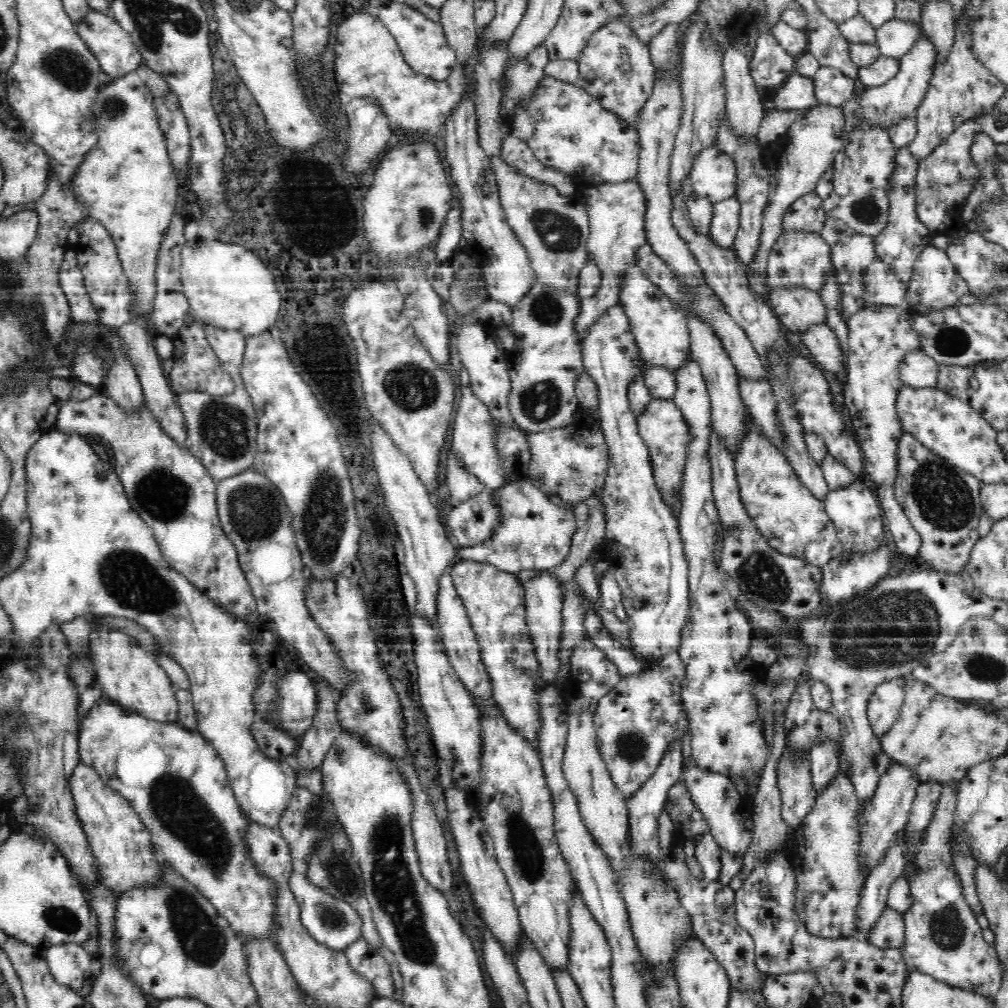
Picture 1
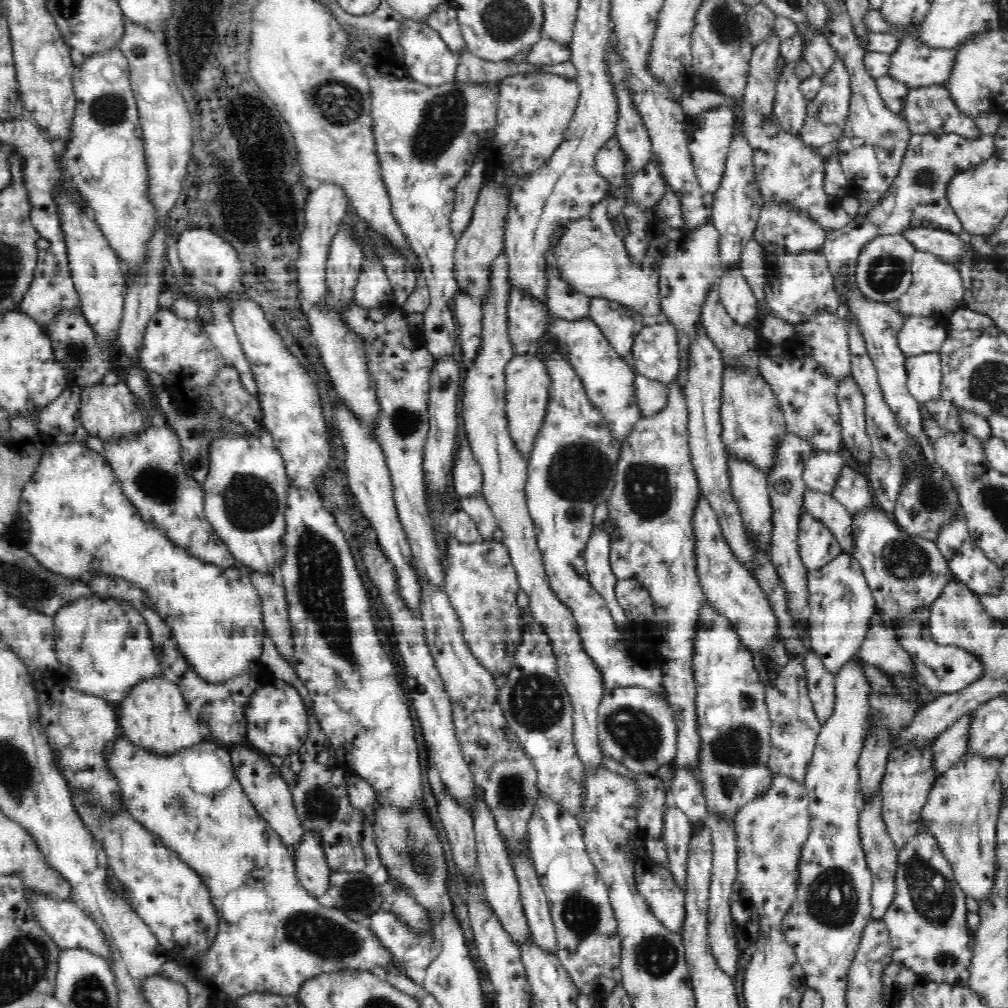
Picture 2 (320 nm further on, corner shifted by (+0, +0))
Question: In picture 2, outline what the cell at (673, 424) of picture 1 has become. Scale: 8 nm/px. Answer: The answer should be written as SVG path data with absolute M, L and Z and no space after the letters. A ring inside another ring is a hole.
M636 375L634 391L635 405L639 409L640 419L653 419L654 416L660 416L669 407L670 388L668 386Z

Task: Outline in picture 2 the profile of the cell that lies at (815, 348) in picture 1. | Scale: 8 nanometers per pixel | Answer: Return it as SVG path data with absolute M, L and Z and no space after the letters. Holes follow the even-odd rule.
M849 375L839 380L837 388L840 402L842 439L848 452L858 462L870 460L870 438L866 433L866 397L854 376Z

